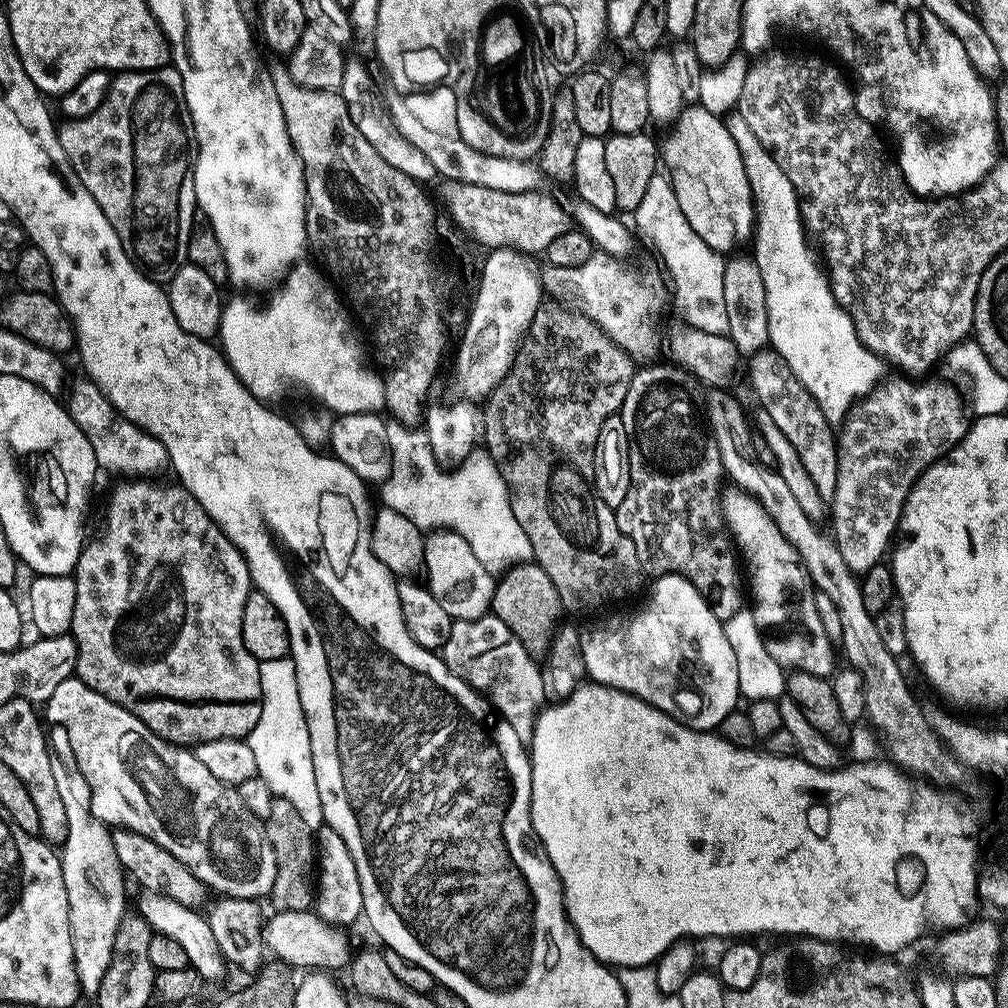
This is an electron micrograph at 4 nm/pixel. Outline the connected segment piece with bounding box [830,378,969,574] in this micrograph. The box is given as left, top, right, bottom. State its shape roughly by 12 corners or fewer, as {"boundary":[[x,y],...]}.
{"boundary":[[890,378],[848,413],[830,501],[857,574],[968,433],[954,389]]}

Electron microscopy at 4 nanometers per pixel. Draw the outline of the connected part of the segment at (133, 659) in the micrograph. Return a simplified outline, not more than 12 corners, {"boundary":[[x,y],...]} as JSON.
{"boundary":[[128,478],[74,579],[75,679],[171,744],[246,738],[244,555]]}

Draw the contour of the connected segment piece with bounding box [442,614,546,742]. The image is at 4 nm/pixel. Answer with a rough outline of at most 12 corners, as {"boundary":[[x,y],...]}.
{"boundary":[[502,618],[453,620],[442,659],[531,741],[540,664]]}

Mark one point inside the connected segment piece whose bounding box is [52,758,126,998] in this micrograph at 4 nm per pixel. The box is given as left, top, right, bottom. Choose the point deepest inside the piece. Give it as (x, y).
(94, 879)

